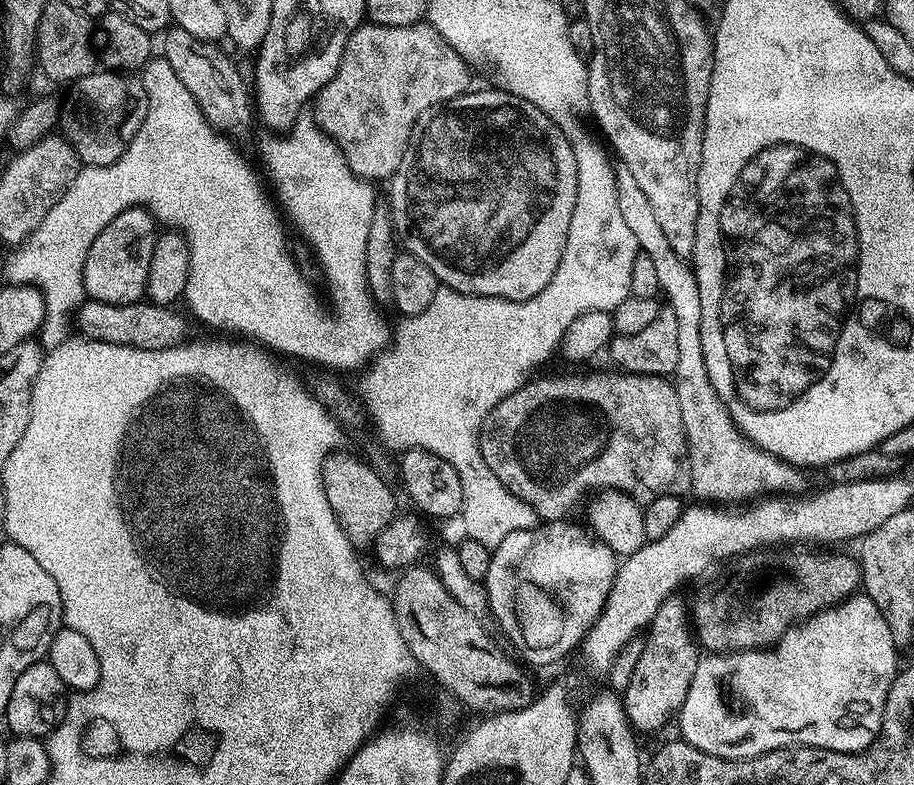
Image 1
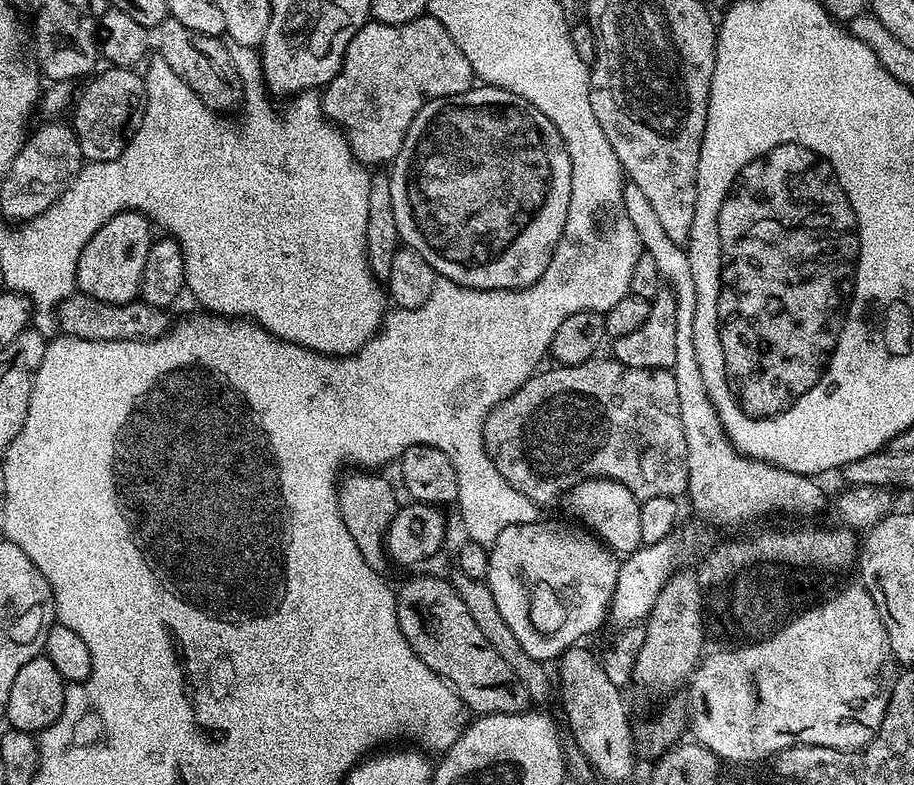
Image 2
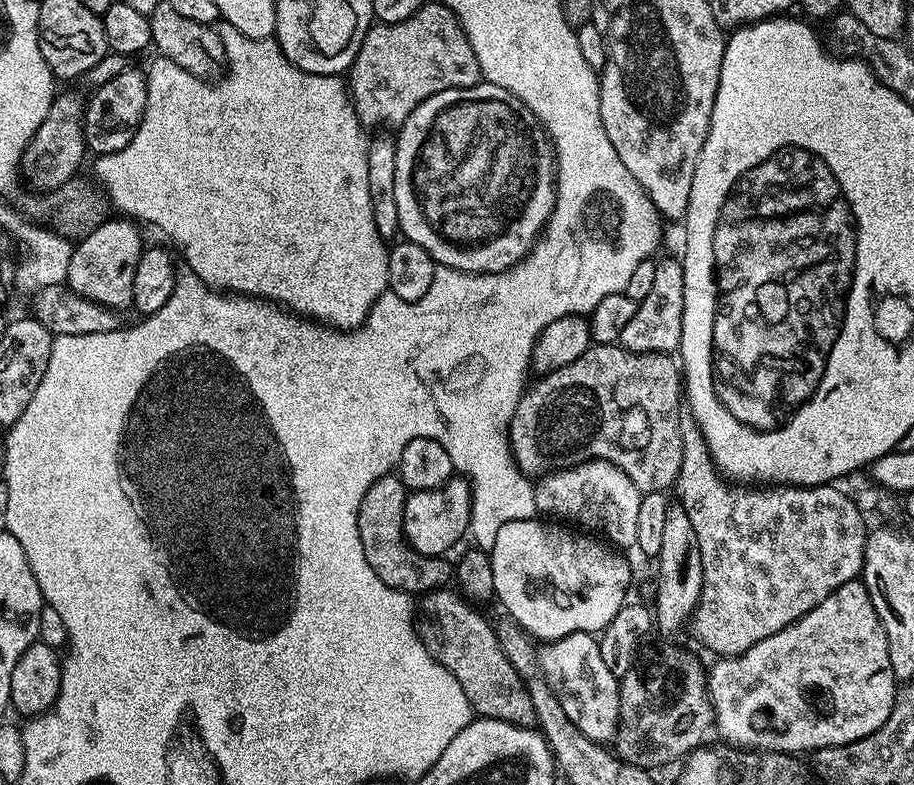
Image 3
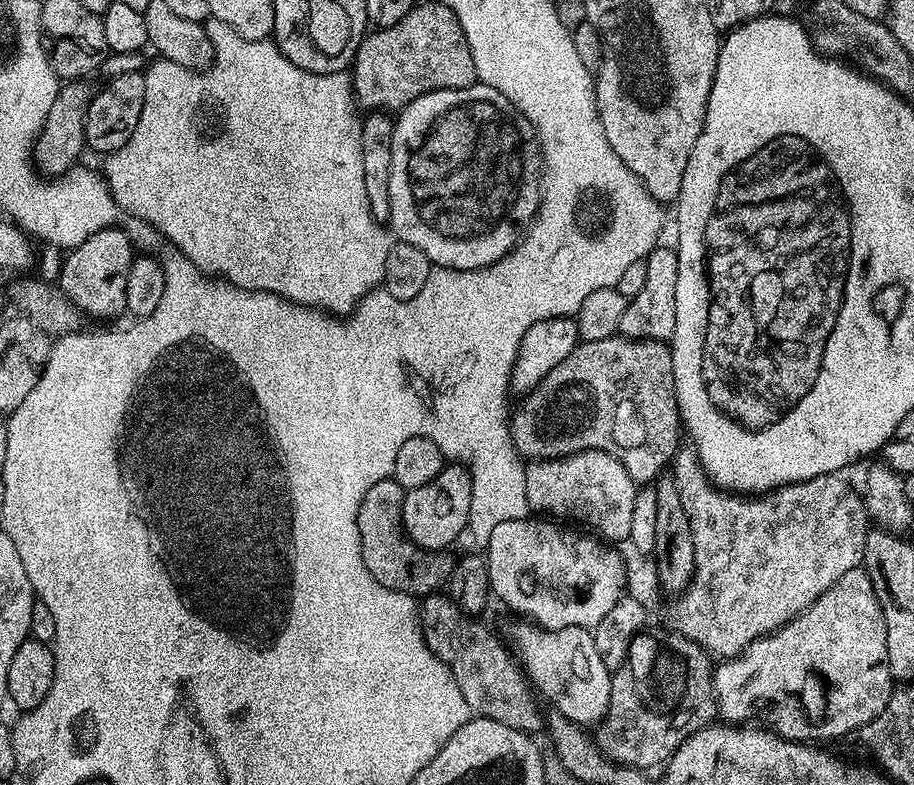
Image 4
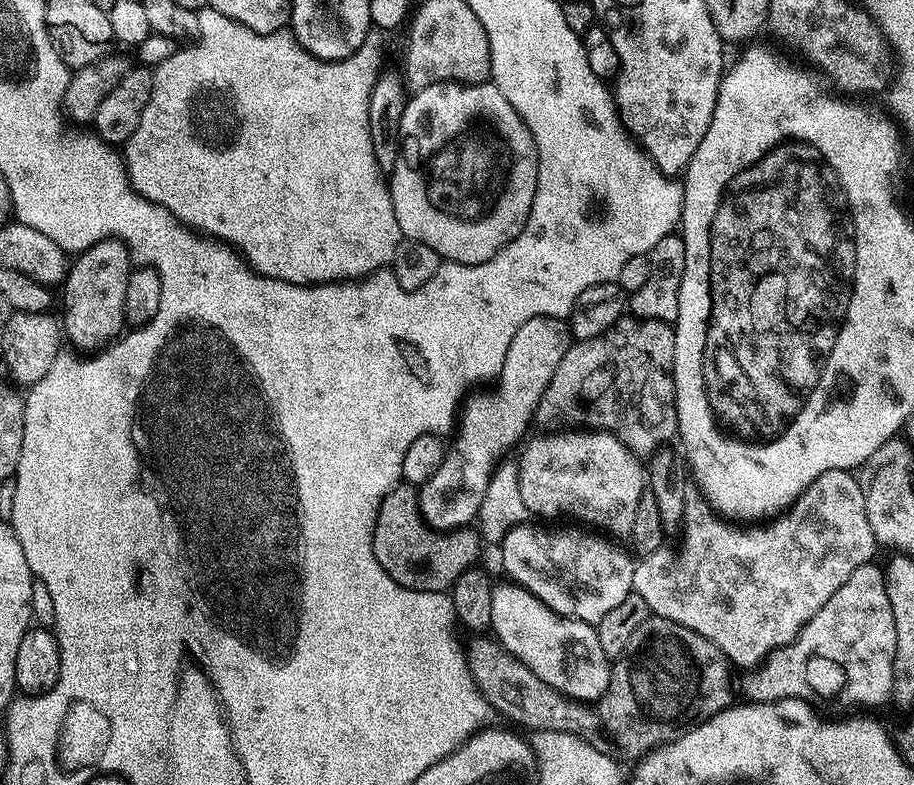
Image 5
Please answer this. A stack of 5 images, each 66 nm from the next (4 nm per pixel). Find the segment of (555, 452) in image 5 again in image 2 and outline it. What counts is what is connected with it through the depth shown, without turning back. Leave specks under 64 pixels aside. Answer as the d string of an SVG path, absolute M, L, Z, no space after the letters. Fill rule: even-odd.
M583 480L567 489L568 508L577 516L583 527L587 528L597 540L604 541L617 554L631 554L642 546L642 529L638 514L640 501L634 493L626 490L617 480ZM580 519L580 520L579 520ZM624 552L624 553L623 553Z

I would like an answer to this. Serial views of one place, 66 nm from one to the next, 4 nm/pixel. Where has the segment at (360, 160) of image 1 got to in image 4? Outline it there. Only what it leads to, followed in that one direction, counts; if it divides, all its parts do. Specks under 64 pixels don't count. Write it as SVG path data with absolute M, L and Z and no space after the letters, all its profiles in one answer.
M442 2L417 3L402 22L369 31L356 51L350 75L355 99L359 103L361 100L368 110L399 110L427 92L439 88L469 88L477 83L466 34L454 10Z

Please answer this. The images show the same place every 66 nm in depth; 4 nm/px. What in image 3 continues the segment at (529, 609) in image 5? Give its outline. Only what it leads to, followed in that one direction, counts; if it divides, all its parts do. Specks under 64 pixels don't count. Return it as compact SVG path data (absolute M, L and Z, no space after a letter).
M590 632L566 634L561 640L547 641L537 651L536 661L554 698L562 702L566 718L570 718L586 738L598 745L607 745L616 734L620 685L618 677L610 674L606 662L602 662L599 639Z

